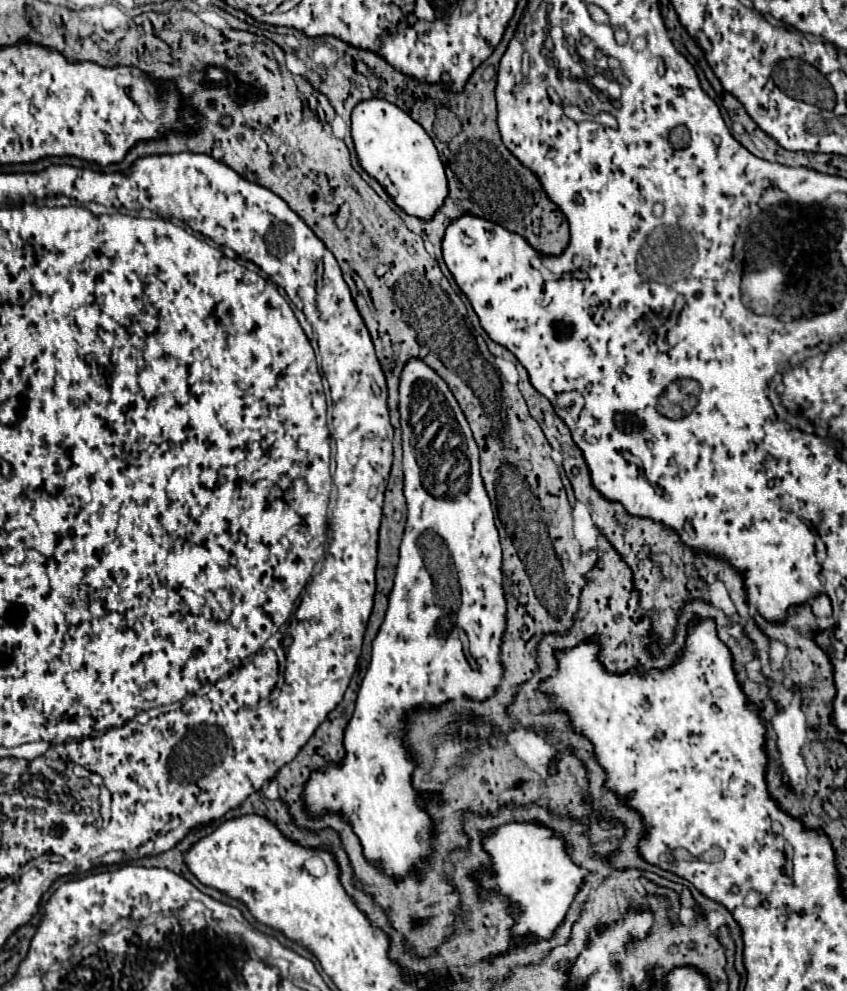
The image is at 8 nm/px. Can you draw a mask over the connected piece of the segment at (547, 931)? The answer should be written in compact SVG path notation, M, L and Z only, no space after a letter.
M508 824L486 838L484 848L492 854L494 878L478 876L478 880L490 890L494 888L506 894L510 902L520 908L522 916L514 932L522 936L536 934L540 938L550 938L554 928L564 920L564 914L580 888L580 880L584 878L584 872L574 866L566 854L562 840L536 824Z

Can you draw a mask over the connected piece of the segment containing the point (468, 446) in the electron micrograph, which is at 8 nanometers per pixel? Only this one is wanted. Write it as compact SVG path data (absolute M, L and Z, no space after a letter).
M410 358L400 378L400 424L408 518L400 544L394 588L384 622L372 642L372 658L358 690L354 714L344 730L346 754L338 764L328 764L322 770L310 772L302 790L302 800L310 818L338 814L350 824L362 844L364 858L376 864L382 874L396 880L418 880L432 852L422 832L428 832L434 820L418 806L416 798L436 806L444 802L438 800L438 792L416 792L412 786L416 758L410 746L406 746L404 716L412 712L412 708L430 710L458 698L484 702L496 694L504 678L500 648L506 632L506 596L502 584L502 548L490 498L478 470L478 446L448 386L434 370L416 358Z

